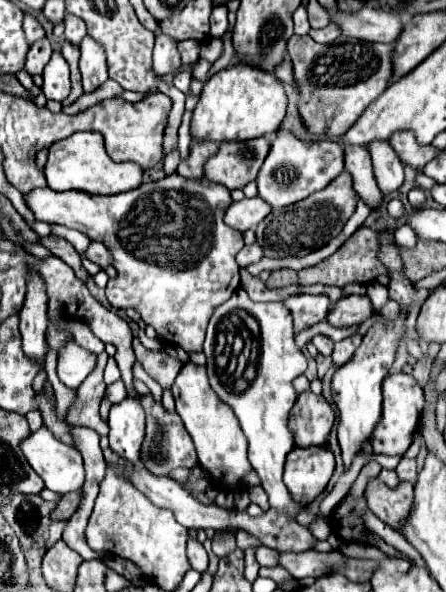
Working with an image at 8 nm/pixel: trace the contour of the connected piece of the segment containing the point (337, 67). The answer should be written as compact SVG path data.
M293 34L289 38L287 50L293 62L293 76L295 76L295 92L299 96L297 108L301 122L305 130L315 138L315 140L335 140L343 132L351 128L351 124L363 114L363 110L377 100L389 80L391 80L391 48L393 44L371 44L371 42L361 42L361 40L343 40L337 38L333 44L317 44L309 36L297 36Z

